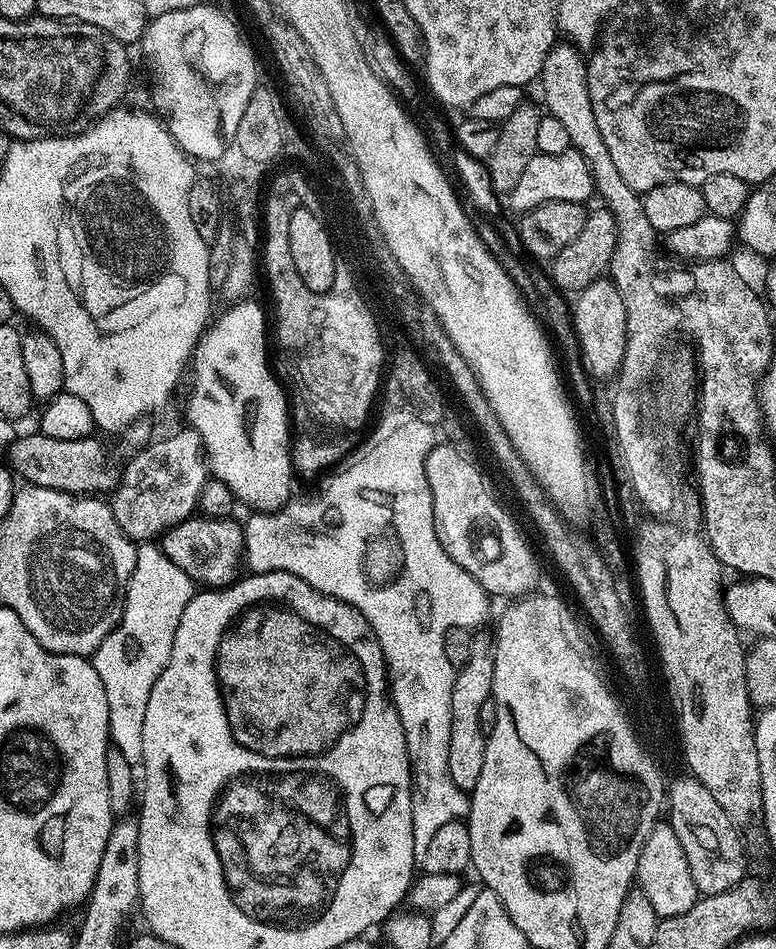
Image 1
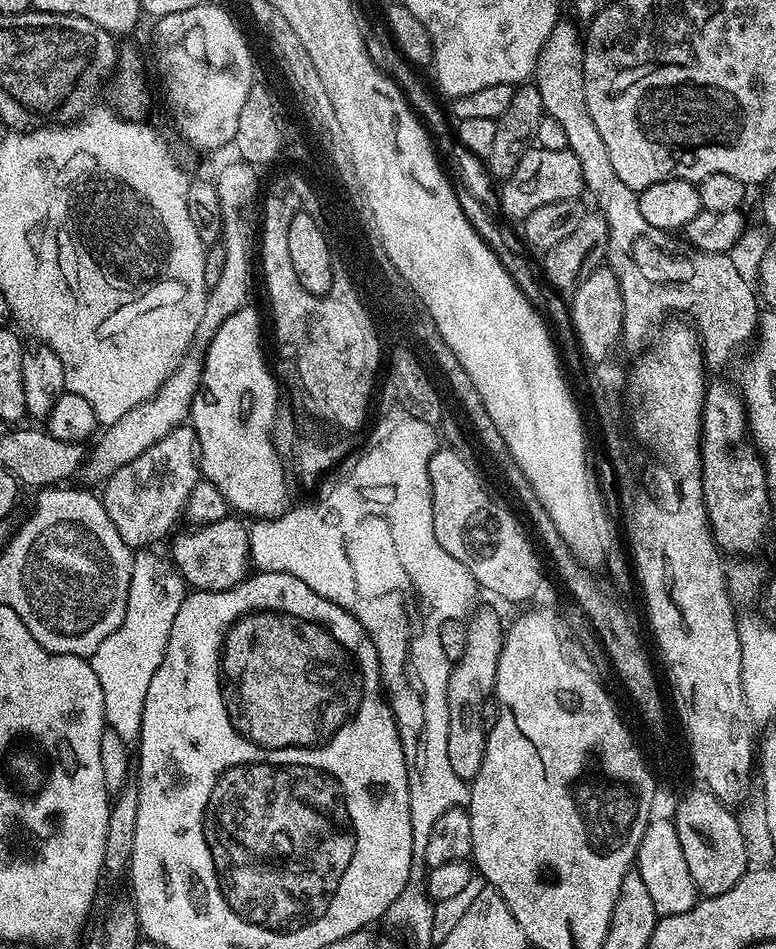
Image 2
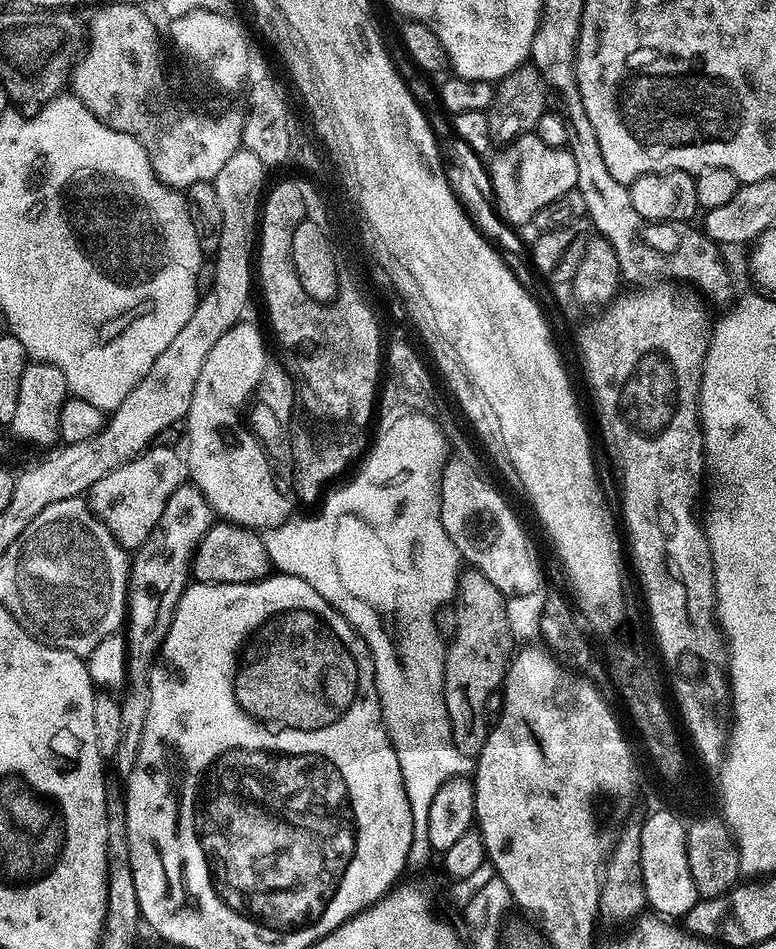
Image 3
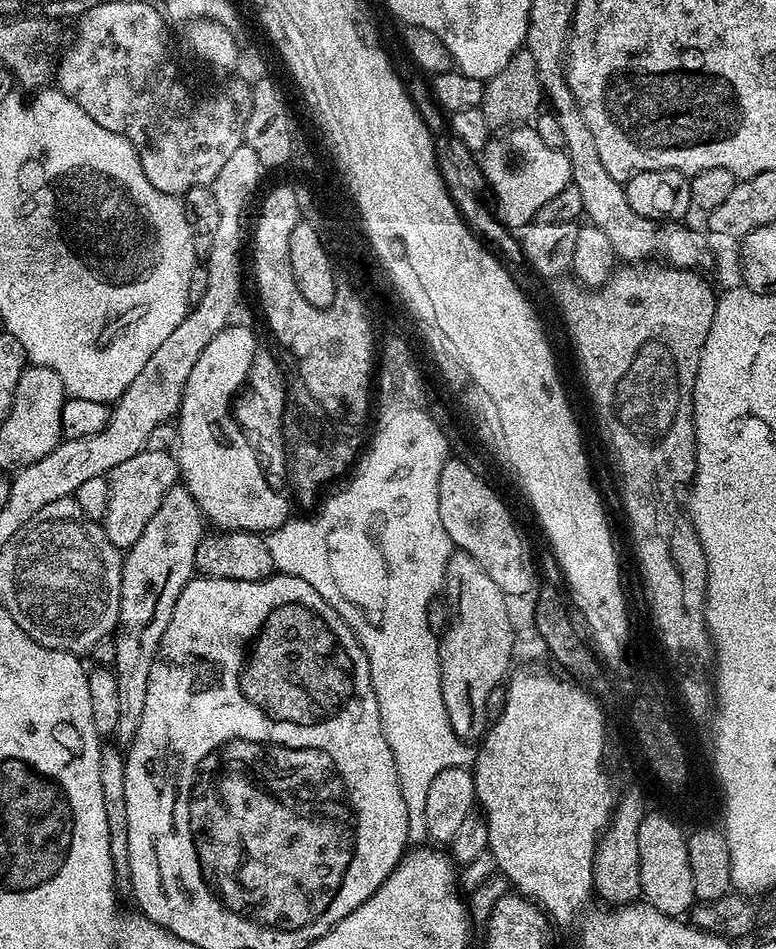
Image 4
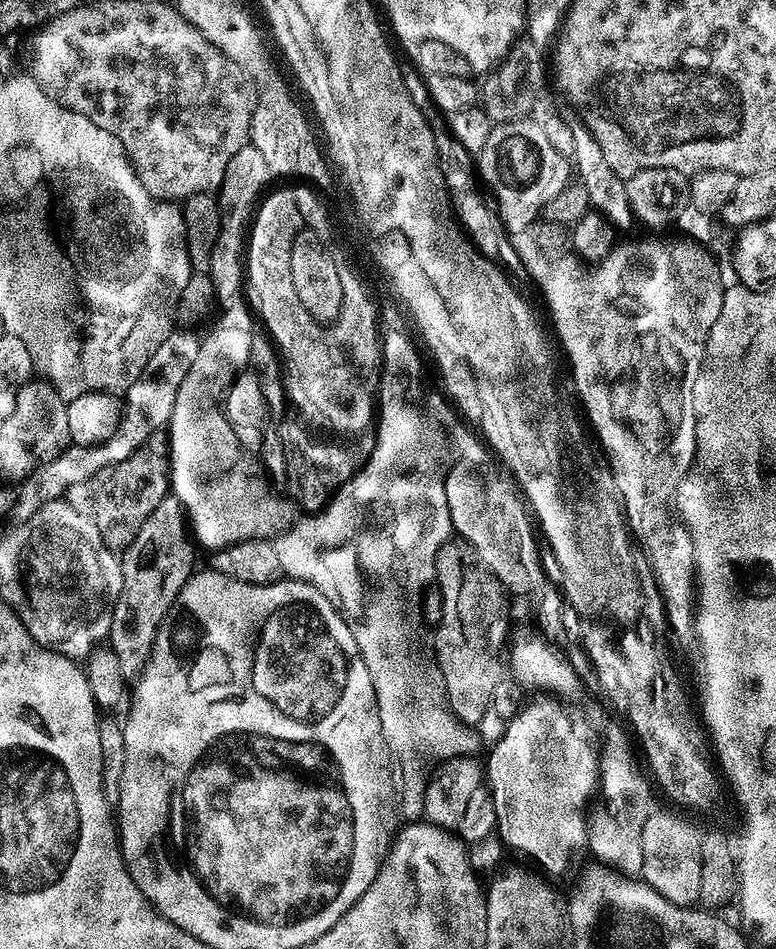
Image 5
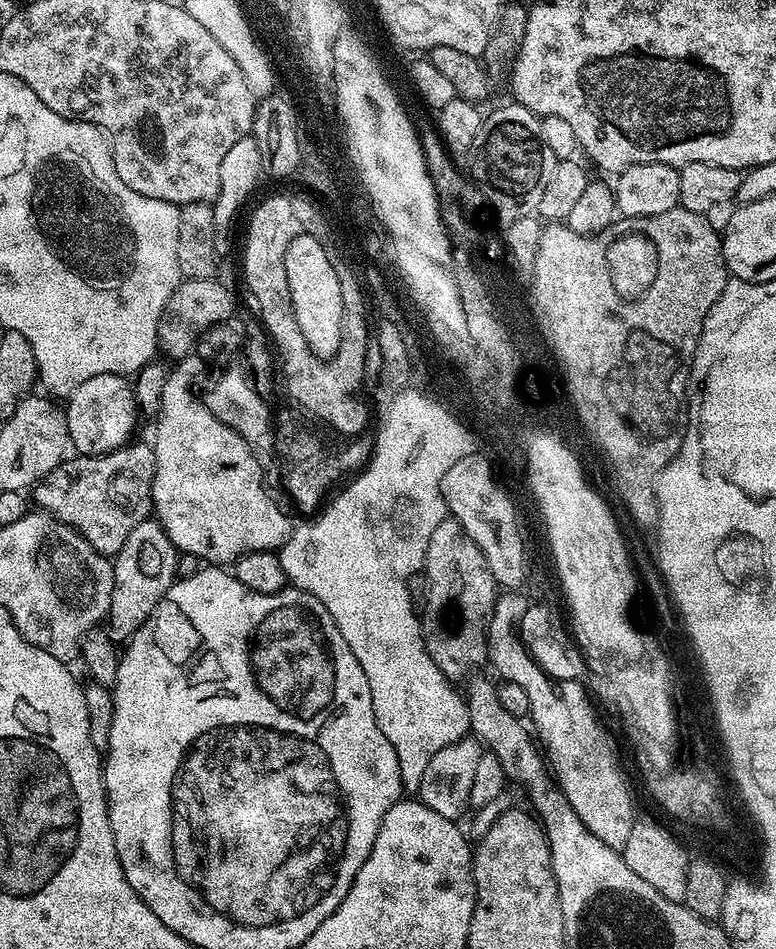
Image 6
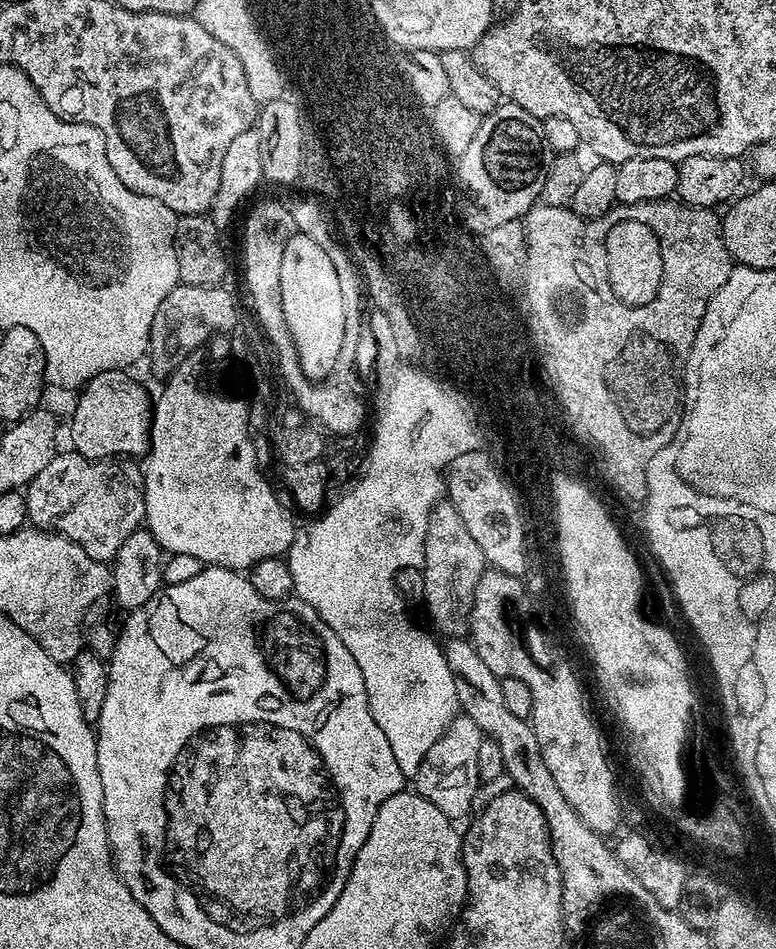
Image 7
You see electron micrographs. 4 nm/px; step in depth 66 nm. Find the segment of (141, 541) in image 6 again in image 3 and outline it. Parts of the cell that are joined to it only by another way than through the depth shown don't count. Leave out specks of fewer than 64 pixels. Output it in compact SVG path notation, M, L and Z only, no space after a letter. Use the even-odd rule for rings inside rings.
M191 482L178 486L166 502L160 525L153 530L150 538L140 548L135 549L130 560L130 579L128 581L128 606L126 609L126 642L130 659L130 680L132 690L122 702L122 740L114 759L116 772L121 778L134 774L134 762L138 762L138 750L142 746L142 730L146 726L146 714L150 710L150 690L148 689L148 670L150 661L159 653L180 595L190 583L192 554L198 542L212 528L214 513L212 506L202 490Z

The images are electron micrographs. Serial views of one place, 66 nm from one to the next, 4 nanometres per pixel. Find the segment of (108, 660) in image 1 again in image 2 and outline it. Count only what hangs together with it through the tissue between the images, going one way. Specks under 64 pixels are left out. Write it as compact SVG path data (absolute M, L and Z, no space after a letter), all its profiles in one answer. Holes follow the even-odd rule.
M140 550L135 553L126 618L90 658L94 674L98 674L98 686L102 686L104 719L125 742L131 741L131 736L132 739L139 737L146 690L150 690L150 678L154 678L154 670L158 670L162 662L174 618L186 595L183 576L170 570L169 565L164 565L152 552L155 551Z

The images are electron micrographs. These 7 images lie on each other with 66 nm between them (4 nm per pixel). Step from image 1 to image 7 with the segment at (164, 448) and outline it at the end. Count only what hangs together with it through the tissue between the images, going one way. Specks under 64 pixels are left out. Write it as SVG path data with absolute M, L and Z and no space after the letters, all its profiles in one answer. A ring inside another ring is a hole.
M74 450L61 451L26 485L29 521L37 529L58 532L72 540L90 558L112 562L130 533L144 524L144 473L141 465L128 462L124 472L119 463L87 460Z

